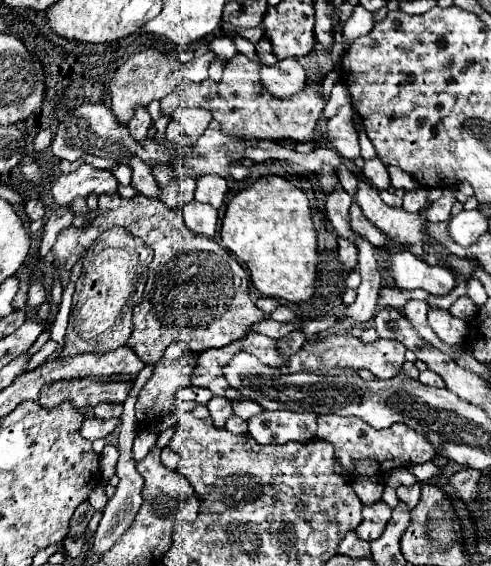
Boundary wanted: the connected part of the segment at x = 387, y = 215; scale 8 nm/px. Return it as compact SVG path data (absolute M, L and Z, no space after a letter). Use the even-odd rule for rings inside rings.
M358 179L354 201L360 205L362 213L392 239L388 247L390 251L398 251L400 243L408 243L410 253L424 259L424 219L420 213L408 213L404 209L388 207L380 199L378 189L374 189L366 179Z

